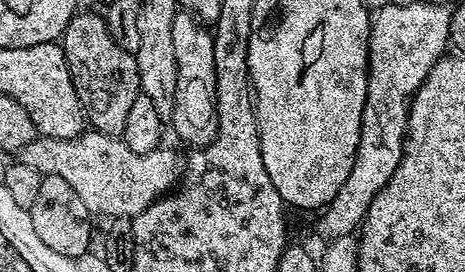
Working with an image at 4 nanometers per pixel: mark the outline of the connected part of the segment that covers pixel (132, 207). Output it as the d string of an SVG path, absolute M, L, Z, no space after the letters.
M82 131L78 137L55 139L38 136L19 150L20 164L39 171L42 177L59 175L75 187L87 211L98 218L133 218L152 201L166 196L179 177L179 157L166 147L150 153L136 153L120 137L96 131Z

